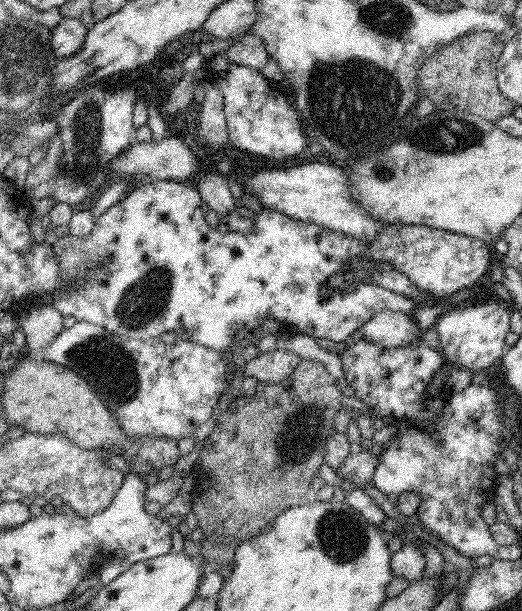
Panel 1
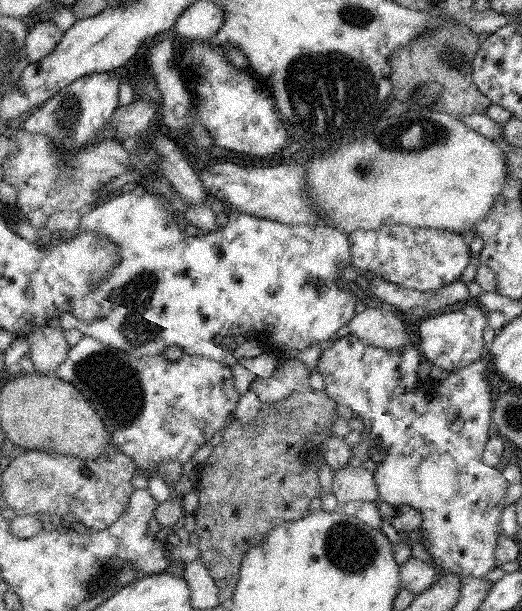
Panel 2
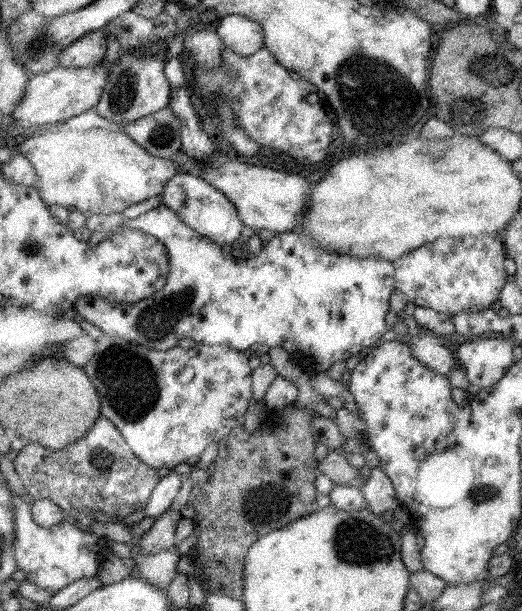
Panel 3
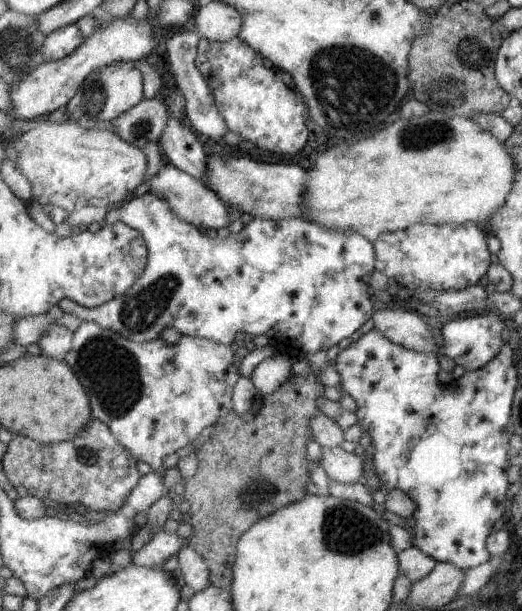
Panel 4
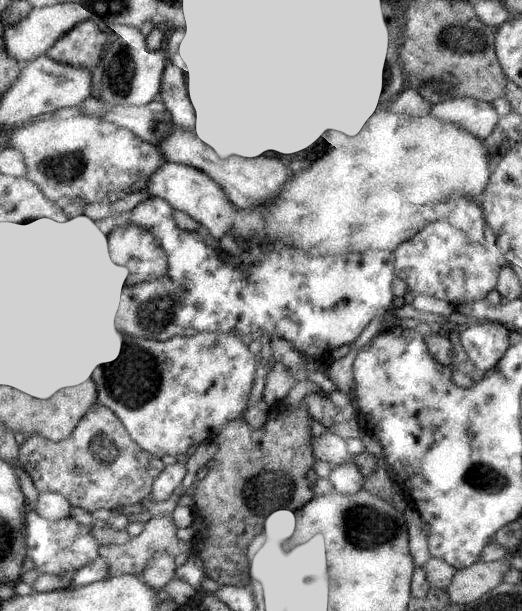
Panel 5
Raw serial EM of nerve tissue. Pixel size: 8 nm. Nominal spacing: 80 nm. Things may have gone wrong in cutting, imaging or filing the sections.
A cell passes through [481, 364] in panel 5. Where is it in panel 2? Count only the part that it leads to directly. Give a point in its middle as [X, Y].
[451, 342]

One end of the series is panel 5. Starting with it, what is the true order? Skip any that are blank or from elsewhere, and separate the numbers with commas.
5, 3, 4, 2, 1

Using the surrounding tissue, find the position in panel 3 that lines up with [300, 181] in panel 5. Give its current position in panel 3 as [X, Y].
[304, 193]

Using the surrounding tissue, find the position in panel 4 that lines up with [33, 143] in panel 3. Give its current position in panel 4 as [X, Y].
[11, 140]

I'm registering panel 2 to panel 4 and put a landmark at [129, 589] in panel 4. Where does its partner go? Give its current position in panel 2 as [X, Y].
[134, 604]

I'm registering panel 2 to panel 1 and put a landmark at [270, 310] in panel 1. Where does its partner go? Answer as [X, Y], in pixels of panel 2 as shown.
[250, 311]

